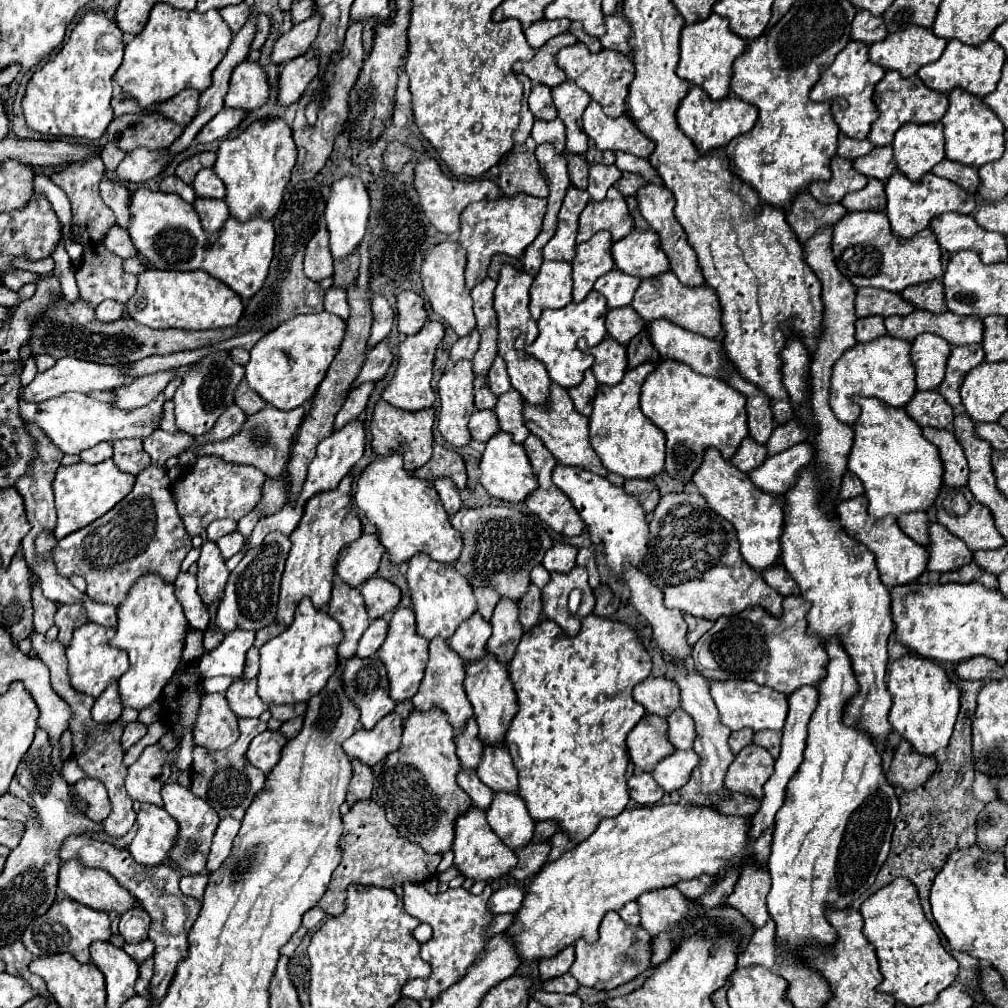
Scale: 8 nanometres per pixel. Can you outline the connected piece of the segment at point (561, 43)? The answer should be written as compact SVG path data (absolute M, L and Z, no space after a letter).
M564 33L564 35L554 37L552 41L548 41L548 45L540 47L528 63L524 63L522 73L528 75L532 79L532 83L542 83L548 87L560 85L562 81L566 81L566 73L556 65L554 57L562 47L568 47L574 43L578 43L578 39L572 33Z

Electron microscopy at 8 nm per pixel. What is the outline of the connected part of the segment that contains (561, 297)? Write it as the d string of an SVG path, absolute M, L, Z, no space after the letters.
M544 261L530 287L530 311L538 321L544 309L564 307L572 301L572 267L566 261Z

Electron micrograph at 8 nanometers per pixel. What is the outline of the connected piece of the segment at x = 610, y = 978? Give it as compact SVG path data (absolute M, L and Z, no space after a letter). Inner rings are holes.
M626 903L618 913L608 911L600 923L600 939L596 943L586 943L584 939L576 941L576 961L570 969L570 975L578 979L580 985L594 987L594 989L616 989L640 973L644 973L650 965L650 935L640 927L638 903ZM638 925L638 927L632 927Z

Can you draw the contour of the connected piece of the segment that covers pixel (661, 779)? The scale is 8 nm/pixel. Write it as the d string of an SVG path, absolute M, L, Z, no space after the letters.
M674 751L664 761L660 761L660 765L656 765L652 775L666 793L678 791L684 783L688 783L688 777L696 767L696 761L700 759L692 751Z

